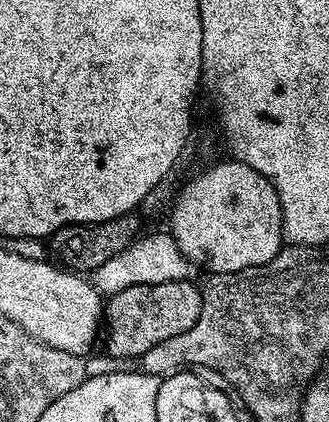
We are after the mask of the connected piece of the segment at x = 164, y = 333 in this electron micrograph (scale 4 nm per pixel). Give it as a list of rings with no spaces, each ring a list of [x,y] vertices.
[[[186,278],[142,282],[108,297],[103,308],[103,344],[105,340],[106,350],[117,360],[136,361],[158,342],[175,338],[175,334],[183,334],[183,330],[191,330],[201,309],[201,289],[191,281]]]

